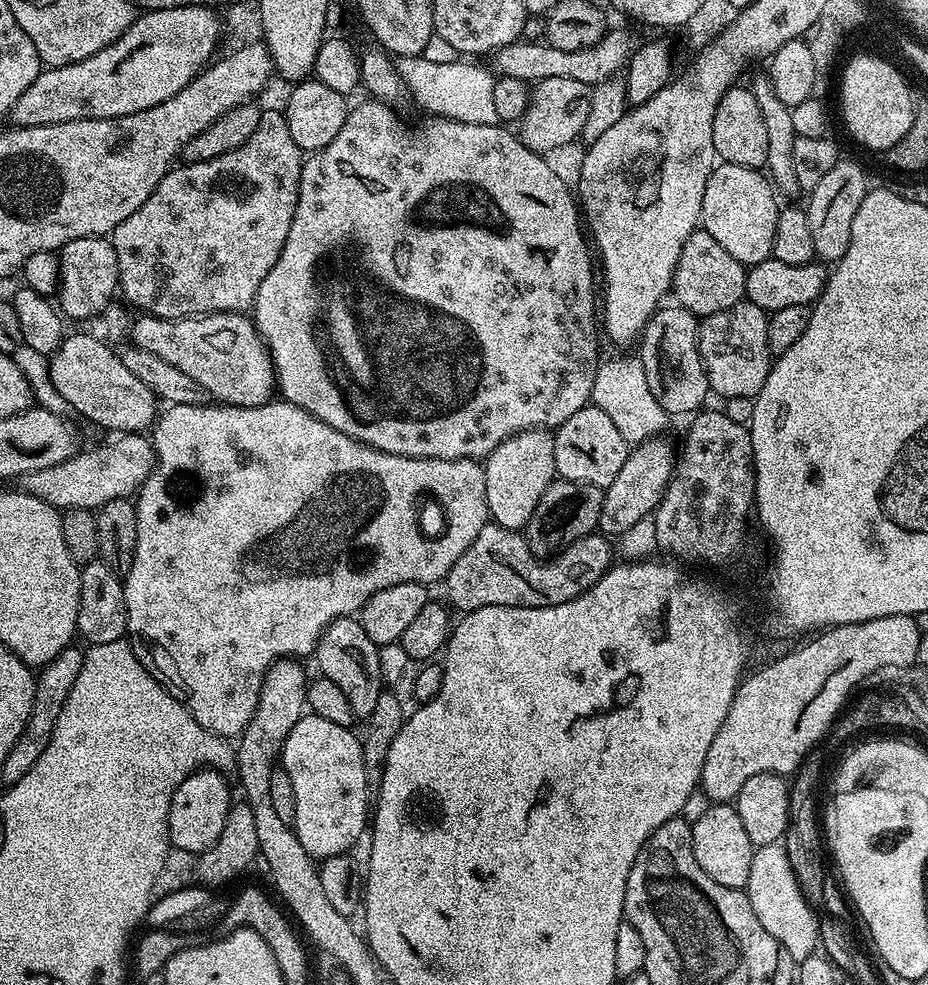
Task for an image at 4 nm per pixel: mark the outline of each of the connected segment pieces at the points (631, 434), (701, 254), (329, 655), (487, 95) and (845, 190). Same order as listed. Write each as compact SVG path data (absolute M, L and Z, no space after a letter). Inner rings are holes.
M635 355L624 356L621 360L605 359L601 363L596 369L591 403L610 417L610 422L618 426L618 434L622 434L622 438L632 446L659 437L660 431L670 423L668 412L662 410L662 406L658 406L658 398L650 394L646 370L642 370L642 362Z
M697 230L690 234L686 246L682 246L682 254L674 270L672 292L676 296L675 303L698 318L730 310L745 299L747 277L745 265L740 264L738 258L730 258L730 254L726 254L726 250L722 250L708 232Z
M343 616L341 620L335 620L316 643L315 660L320 667L319 675L334 682L334 686L338 686L342 694L346 694L357 721L367 721L374 713L386 685L379 668L379 647L370 638L370 634L366 634L359 619Z
M421 54L401 56L395 61L396 73L400 75L403 87L412 91L413 98L428 114L471 124L501 123L498 113L494 111L494 82L497 77L487 67L484 69L480 62L465 62L460 58L427 60L428 58Z
M841 158L818 181L818 186L814 186L814 190L807 193L806 211L817 261L835 262L842 258L842 254L846 254L850 246L850 225L854 222L854 214L858 214L858 206L862 206L862 198L869 191L870 183L864 177L863 166L848 158Z

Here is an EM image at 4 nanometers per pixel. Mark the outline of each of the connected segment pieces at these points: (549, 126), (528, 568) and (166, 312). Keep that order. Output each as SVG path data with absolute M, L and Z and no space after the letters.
M546 78L535 81L528 97L528 109L518 121L518 135L526 147L541 154L549 154L555 148L564 148L575 136L579 137L586 126L586 118L590 114L590 102L593 89L574 78Z
M487 523L484 525L482 534L470 542L470 550L454 562L454 566L448 571L446 585L448 584L448 596L452 599L453 609L461 608L461 613L467 614L478 610L482 606L522 606L533 608L534 606L558 606L562 602L576 600L590 586L602 578L609 568L613 567L612 552L614 556L614 544L608 536L599 531L590 533L588 536L578 538L573 544L567 544L561 552L557 552L551 558L538 558L530 550L528 541L519 531L504 528L500 524Z
M261 111L258 130L246 138L238 150L230 154L222 154L218 158L209 160L198 160L195 162L185 163L185 168L181 166L173 167L158 182L154 194L126 218L118 227L110 233L110 239L114 246L114 254L118 254L118 270L120 271L119 291L124 292L124 296L133 304L134 307L140 308L141 313L150 316L161 316L167 320L181 320L183 316L208 316L211 312L244 312L251 309L252 304L256 301L258 286L262 286L262 278L270 274L274 262L278 262L278 254L282 254L282 246L286 246L286 238L290 234L290 222L294 222L294 210L300 197L300 175L304 169L305 153L300 151L298 142L294 142L293 135L290 134L290 126L286 126L286 118L283 111L276 112Z

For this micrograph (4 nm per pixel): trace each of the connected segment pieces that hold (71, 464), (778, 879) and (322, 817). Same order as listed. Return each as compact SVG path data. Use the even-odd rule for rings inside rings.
M121 433L112 441L86 452L73 453L66 462L19 477L19 491L34 494L55 508L97 510L116 498L133 497L152 472L155 452L143 433Z
M783 843L761 844L753 851L746 891L750 906L754 906L754 914L758 914L758 922L766 926L766 934L774 934L780 948L790 954L793 962L817 955L821 947L820 920L815 910L808 905L811 904L809 897L803 894Z
M306 714L298 722L294 722L294 730L284 743L282 753L282 770L292 783L292 819L296 829L298 842L306 846L306 854L319 862L328 856L337 856L343 852L351 853L356 839L365 835L366 825L370 820L370 795L366 782L366 768L363 765L363 746L361 737L346 726L338 726L327 718Z

